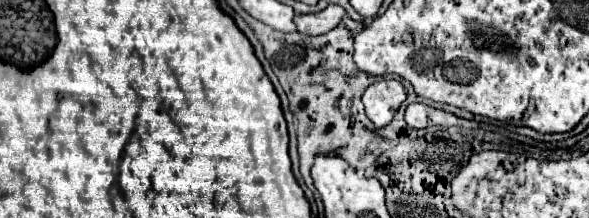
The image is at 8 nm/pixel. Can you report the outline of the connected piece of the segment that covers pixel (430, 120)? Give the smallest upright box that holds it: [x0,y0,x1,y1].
[406,104,450,128]

